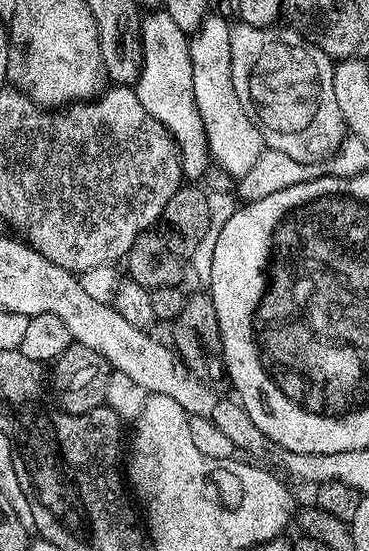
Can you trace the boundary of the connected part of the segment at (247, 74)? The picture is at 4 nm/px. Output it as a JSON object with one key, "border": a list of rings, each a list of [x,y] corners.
{"border":[[[243,21],[230,25],[230,64],[239,60],[237,66],[243,70],[235,93],[268,149],[283,152],[291,160],[318,162],[337,153],[347,137],[347,127],[335,100],[335,62],[296,30],[284,29],[249,26]]]}

